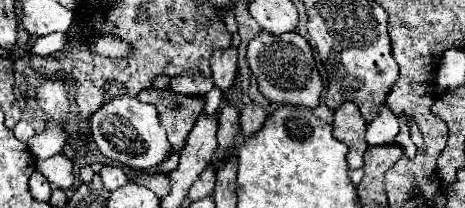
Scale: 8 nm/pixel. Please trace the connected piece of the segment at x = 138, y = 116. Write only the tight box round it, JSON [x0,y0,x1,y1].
[92,97,170,169]

